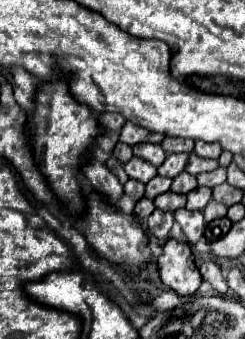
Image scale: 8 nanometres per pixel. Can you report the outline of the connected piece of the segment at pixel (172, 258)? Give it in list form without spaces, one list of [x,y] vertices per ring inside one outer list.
[[[170,238],[164,244],[162,256],[158,258],[158,268],[162,282],[178,296],[192,296],[202,284],[202,276],[194,264],[192,248],[186,242]]]

